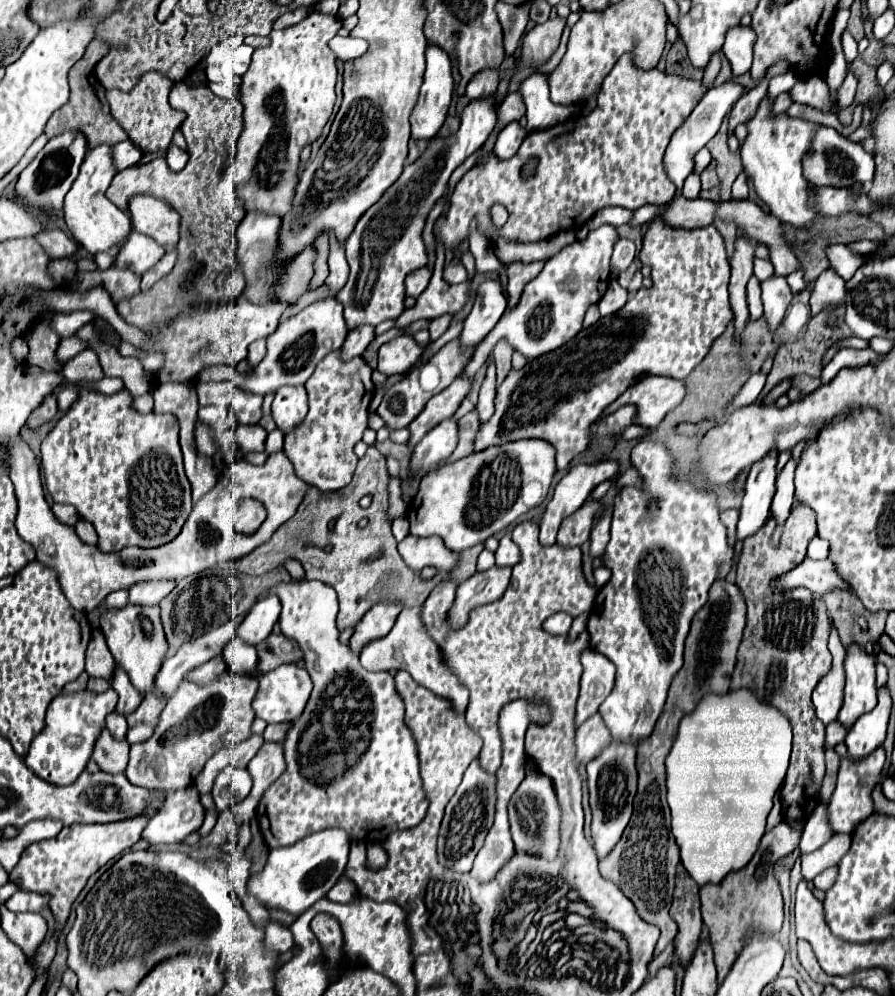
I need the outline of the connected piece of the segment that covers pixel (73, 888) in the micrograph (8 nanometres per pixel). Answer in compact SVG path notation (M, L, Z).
M144 813L144 815L138 815L138 817L114 821L114 823L92 823L92 825L84 825L84 823L78 825L78 823L74 823L74 825L64 827L52 839L44 839L44 841L32 843L22 853L22 859L20 859L18 867L14 867L14 871L10 873L10 881L20 881L20 887L30 889L30 891L50 893L52 899L50 899L48 907L54 911L54 917L56 917L54 936L48 942L42 943L34 962L29 962L36 977L47 970L51 964L56 954L58 937L63 929L64 921L68 917L68 911L70 911L70 905L78 897L78 893L84 889L86 881L102 865L106 865L112 857L116 857L124 849L132 847L140 839L140 833L142 833L142 829L144 829L148 819L150 819L150 815Z

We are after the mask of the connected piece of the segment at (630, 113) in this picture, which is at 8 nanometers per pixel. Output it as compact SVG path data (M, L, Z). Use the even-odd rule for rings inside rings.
M624 53L618 59L618 65L614 65L614 69L604 79L598 93L598 105L588 115L574 115L568 121L554 125L552 129L528 133L518 153L510 159L498 159L494 157L494 151L490 151L484 157L482 165L474 165L456 183L446 215L440 215L436 219L432 229L434 237L442 241L444 249L456 251L460 243L470 237L470 225L472 221L476 221L478 231L484 233L488 239L502 237L506 241L538 243L542 239L556 235L560 229L566 231L566 229L582 227L596 211L610 205L636 211L646 203L668 203L674 197L676 187L662 169L662 155L672 133L690 115L690 111L702 99L702 95L704 95L702 83L678 75L666 75L660 73L658 69L650 69L650 71L640 69L634 63L634 55ZM530 157L538 157L540 163L536 175L526 181L520 177L520 171ZM496 203L508 207L510 217L504 227L496 227L492 221L490 209Z

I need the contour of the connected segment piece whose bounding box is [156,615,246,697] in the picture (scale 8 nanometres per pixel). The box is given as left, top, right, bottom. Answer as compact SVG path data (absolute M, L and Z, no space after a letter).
M246 615L232 617L228 623L212 629L210 633L184 643L176 651L176 655L168 657L162 663L162 669L156 677L156 691L162 693L164 697L170 697L178 689L178 685L184 681L190 669L196 669L198 665L222 655L222 649L238 633L238 627L244 621L244 617Z

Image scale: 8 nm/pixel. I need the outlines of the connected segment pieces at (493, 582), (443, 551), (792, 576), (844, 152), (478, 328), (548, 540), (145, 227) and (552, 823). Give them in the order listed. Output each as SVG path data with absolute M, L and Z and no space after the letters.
M492 567L482 573L474 573L470 579L466 579L458 591L456 599L448 611L448 625L452 629L462 629L468 621L468 613L474 607L486 605L490 601L496 601L510 583L510 567Z
M406 535L398 543L398 551L410 569L436 567L438 571L450 573L460 561L460 553L446 549L446 545L440 537L424 537L422 539L422 537Z
M810 557L772 581L774 591L790 591L794 587L806 587L812 593L824 593L828 587L848 589L848 585L838 577L832 561L814 561Z
M818 125L812 147L806 151L802 159L804 177L814 185L830 185L830 187L850 187L852 183L868 183L874 177L874 157L860 145L846 139L842 133L838 133L834 127Z
M484 281L478 287L474 307L470 315L464 319L464 329L458 337L462 349L474 349L498 323L502 313L506 311L502 287L498 281Z
M614 459L600 461L596 465L576 465L570 473L556 485L554 497L546 507L544 519L540 521L540 544L548 546L556 543L560 523L564 517L572 515L590 495L590 491L618 473L620 465Z
M138 195L130 201L132 225L136 231L158 241L166 251L174 251L178 243L178 213L164 201L150 195Z
M542 773L526 775L508 803L508 817L510 817L510 831L512 831L512 841L516 845L516 851L538 855L540 859L546 861L554 861L558 857L562 809L550 777Z

